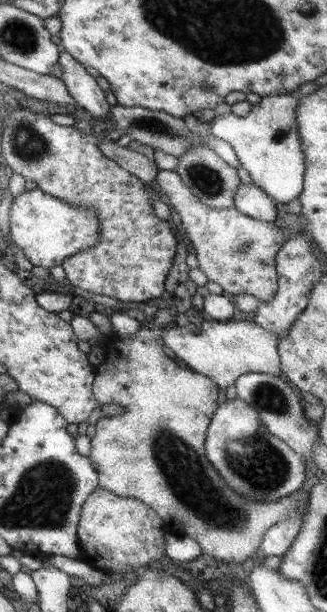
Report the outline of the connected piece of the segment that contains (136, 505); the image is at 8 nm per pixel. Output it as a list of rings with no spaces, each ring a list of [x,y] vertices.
[[[100,486],[82,502],[76,526],[84,562],[106,574],[137,572],[142,566],[166,563],[165,533],[163,520],[143,502],[134,498],[120,498]]]

